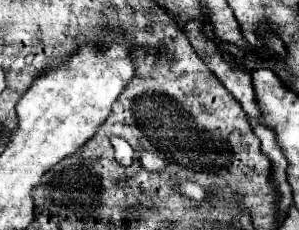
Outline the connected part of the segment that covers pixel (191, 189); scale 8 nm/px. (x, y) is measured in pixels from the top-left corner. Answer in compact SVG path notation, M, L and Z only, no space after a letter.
M182 181L182 183L180 183L180 187L182 187L182 193L184 193L184 195L188 195L190 199L196 199L196 201L202 201L202 199L204 199L204 191L202 191L196 183Z

